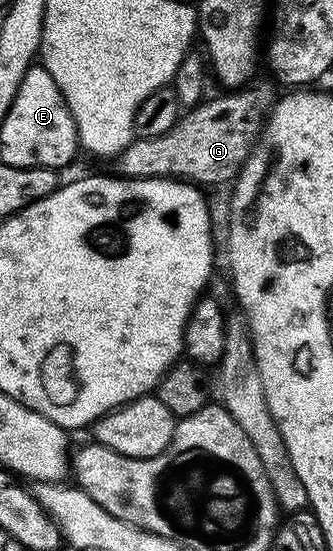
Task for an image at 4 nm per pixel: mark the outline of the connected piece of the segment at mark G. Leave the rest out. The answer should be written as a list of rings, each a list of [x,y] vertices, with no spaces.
[[[253,81],[244,87],[221,93],[225,95],[219,96],[218,99],[206,98],[196,107],[188,108],[177,123],[171,125],[171,129],[167,129],[167,133],[162,133],[159,137],[134,138],[133,142],[128,143],[120,155],[116,156],[116,174],[127,179],[179,179],[198,185],[225,182],[228,184],[236,180],[241,166],[245,164],[253,146],[257,144],[261,128],[265,126],[265,120],[275,102],[274,84],[257,82]]]

